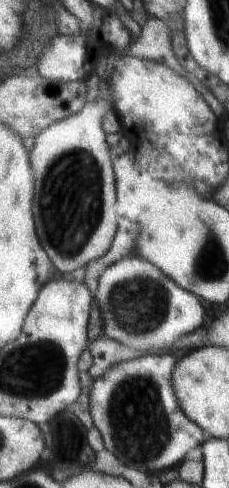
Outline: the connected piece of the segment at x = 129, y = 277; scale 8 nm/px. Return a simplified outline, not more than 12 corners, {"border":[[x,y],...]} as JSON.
{"border":[[132,254],[100,278],[105,332],[163,353],[207,325],[197,294]]}

